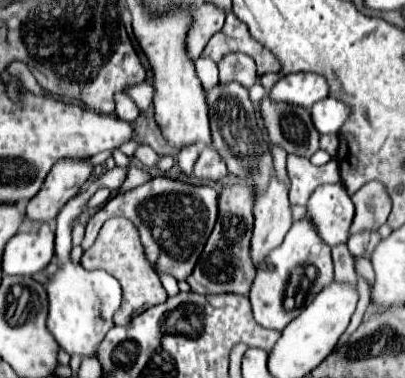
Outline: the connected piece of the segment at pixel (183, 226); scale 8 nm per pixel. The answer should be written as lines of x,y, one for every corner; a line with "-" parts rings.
153,177
145,185
135,187
127,191
125,195
113,197
101,209
97,209
97,213
89,219
85,227
85,237
83,237
81,247
87,251
93,245
101,225
107,219
127,217
139,229
149,261
157,265
159,271
167,271
175,275
179,281
187,279
215,227
217,195
219,191
213,187
203,187
203,185
197,187
197,185
187,185
169,177

